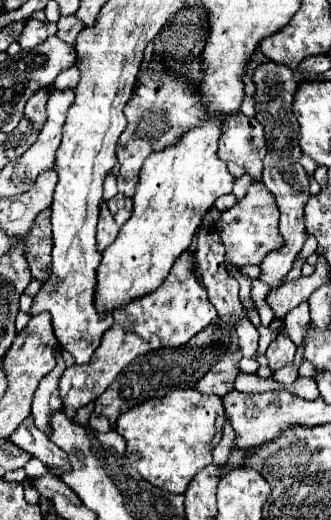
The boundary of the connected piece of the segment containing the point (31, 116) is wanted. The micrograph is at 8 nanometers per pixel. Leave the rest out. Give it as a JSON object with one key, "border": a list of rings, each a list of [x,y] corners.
{"border":[[[43,87],[43,89],[39,89],[39,91],[27,101],[27,107],[25,107],[25,115],[27,115],[27,119],[31,121],[33,131],[37,131],[37,133],[41,131],[41,127],[43,127],[45,121],[47,121],[47,113],[45,113],[47,97],[49,97],[49,91]]]}

